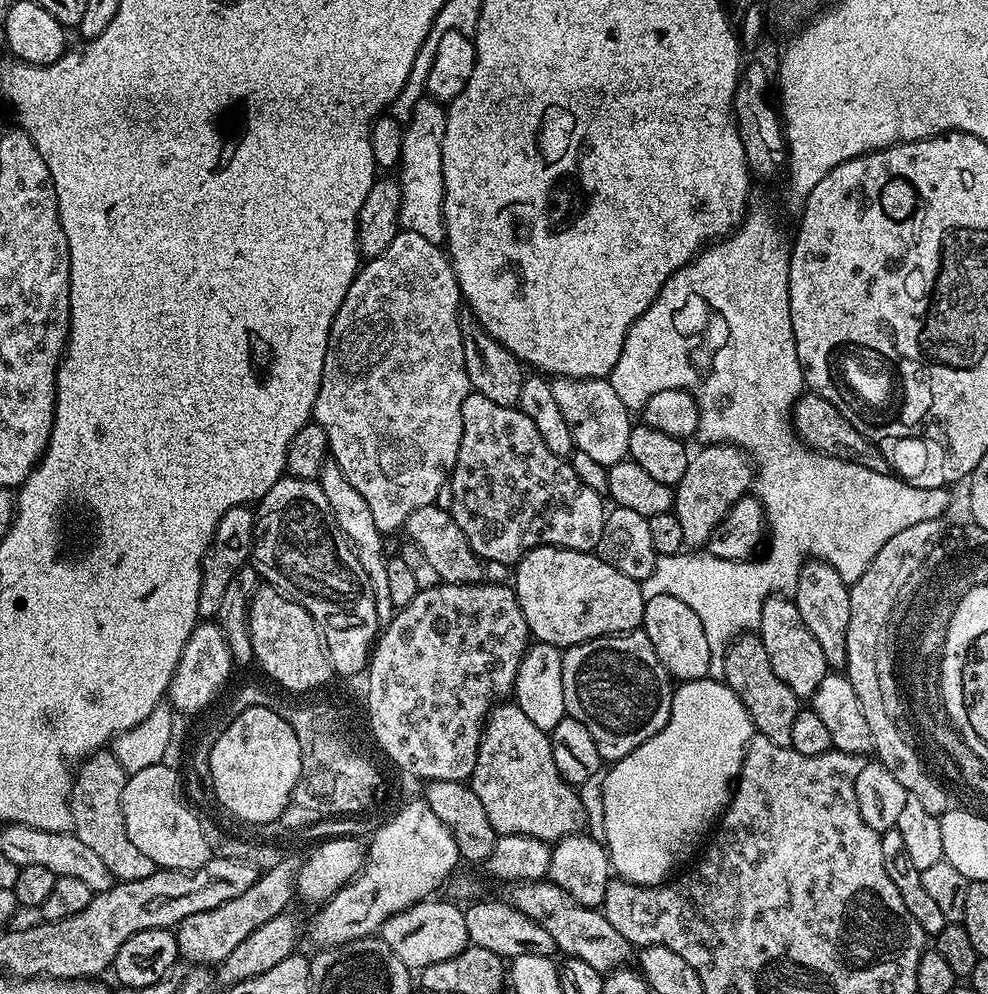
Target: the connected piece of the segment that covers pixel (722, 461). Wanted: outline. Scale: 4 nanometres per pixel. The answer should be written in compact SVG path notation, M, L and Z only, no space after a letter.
M709 444L701 449L701 452L691 453L686 474L682 474L674 488L674 511L689 549L703 549L732 504L749 495L754 484L753 465L741 449L732 444Z

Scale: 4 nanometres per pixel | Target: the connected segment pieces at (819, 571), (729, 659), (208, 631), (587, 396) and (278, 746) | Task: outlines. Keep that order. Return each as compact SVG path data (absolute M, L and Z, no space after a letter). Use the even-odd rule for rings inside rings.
M807 559L798 574L794 599L806 630L814 634L822 654L826 654L829 669L843 669L846 662L846 626L850 626L850 588L844 579L825 560Z
M745 634L736 637L728 648L728 653L724 655L724 680L732 687L734 694L738 694L742 706L746 706L753 729L759 735L770 738L770 742L791 748L790 729L794 727L794 718L800 712L802 700L794 694L794 690L790 690L790 686L786 686L786 682L782 682L782 678L778 678L778 674L774 674L774 666L770 666L770 654L766 654L766 646L761 644L759 635Z
M197 623L196 629L190 634L190 638L182 650L182 658L172 675L172 684L167 691L171 707L177 713L185 712L188 716L202 711L208 703L211 705L219 694L225 691L226 685L224 683L227 682L232 668L234 669L230 646L220 629L219 623L204 623Z
M557 376L551 381L554 402L558 402L558 410L566 422L566 426L572 435L573 445L582 454L590 454L594 462L598 462L604 468L608 469L618 462L628 459L628 447L630 446L630 430L634 426L634 420L631 420L630 410L614 394L614 386L611 379L602 380L572 380L569 376Z
M250 708L219 733L209 754L209 776L216 800L232 816L248 824L279 821L299 782L302 754L298 738L270 708Z

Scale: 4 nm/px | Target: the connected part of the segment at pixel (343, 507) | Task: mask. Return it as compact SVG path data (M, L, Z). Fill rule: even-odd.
M329 462L325 464L322 471L320 471L318 483L322 486L322 494L326 494L326 502L330 502L330 510L334 514L342 534L356 551L358 562L362 562L362 570L366 570L366 574L370 578L372 589L374 590L374 598L376 599L378 618L382 622L391 620L394 615L394 609L390 602L390 589L386 582L386 566L388 565L389 557L387 555L384 556L385 537L374 522L374 513L371 512L370 506L366 506L366 498L362 498L362 494L358 494L358 490L354 490L354 486L350 486L350 482L346 482L342 470L336 463Z

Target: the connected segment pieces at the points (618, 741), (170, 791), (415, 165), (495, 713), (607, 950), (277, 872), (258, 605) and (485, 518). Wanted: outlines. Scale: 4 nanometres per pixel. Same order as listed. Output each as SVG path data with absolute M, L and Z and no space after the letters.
M642 630L618 636L599 636L563 649L562 686L567 715L590 730L590 738L594 738L594 746L598 746L598 754L604 762L626 758L630 750L638 750L642 742L654 738L670 718L674 680L662 666L650 638Z
M168 762L132 772L125 779L122 790L122 818L126 822L126 834L130 834L130 842L134 842L134 846L138 846L138 850L142 850L142 854L146 854L146 858L150 858L150 862L154 862L157 869L179 872L198 870L198 866L213 859L208 841L209 833L200 825L195 810L188 805L188 800L184 797L184 788L180 785L180 776Z
M425 98L418 102L414 114L404 124L402 154L398 165L400 181L400 227L405 232L422 234L426 242L443 245L444 183L442 182L442 137L446 135L445 105Z
M514 702L497 703L489 712L470 786L486 809L490 826L501 836L526 834L555 842L585 827L579 791L558 774L549 733L538 730Z
M547 878L516 882L509 888L512 889L506 895L507 903L542 925L550 938L554 938L557 949L561 953L564 951L565 957L582 958L582 962L605 974L629 963L628 955L631 952L633 955L633 945L610 926L600 908L583 908Z
M285 858L278 865L267 869L246 894L238 894L238 898L230 898L230 902L222 902L214 910L202 910L202 914L190 914L177 924L174 929L176 945L180 951L179 959L189 964L219 966L234 950L238 950L246 937L254 934L258 926L270 922L270 918L281 915L291 902L296 892L296 873L300 870L301 861Z
M271 586L257 588L248 607L248 625L255 663L260 663L261 670L273 680L273 685L289 693L311 693L328 679L333 679L328 647L320 637L314 618L301 604L295 604L284 593Z
M469 391L466 402L462 402L462 442L458 446L458 458L450 477L450 492L451 488L450 511L454 522L458 522L458 530L462 530L462 534L466 534L466 542L470 542L476 555L480 557L481 561L488 564L515 566L519 564L520 559L535 548L569 548L575 552L595 553L598 542L602 538L606 515L605 497L599 492L590 490L590 486L586 486L586 482L582 482L582 478L578 478L578 474L574 474L571 463L565 457L555 456L550 450L546 450L546 446L542 442L542 434L538 434L534 422L530 422L530 418L526 418L526 414L522 414L519 407L498 406L498 402L490 402L490 398L482 398L482 394L473 391Z

